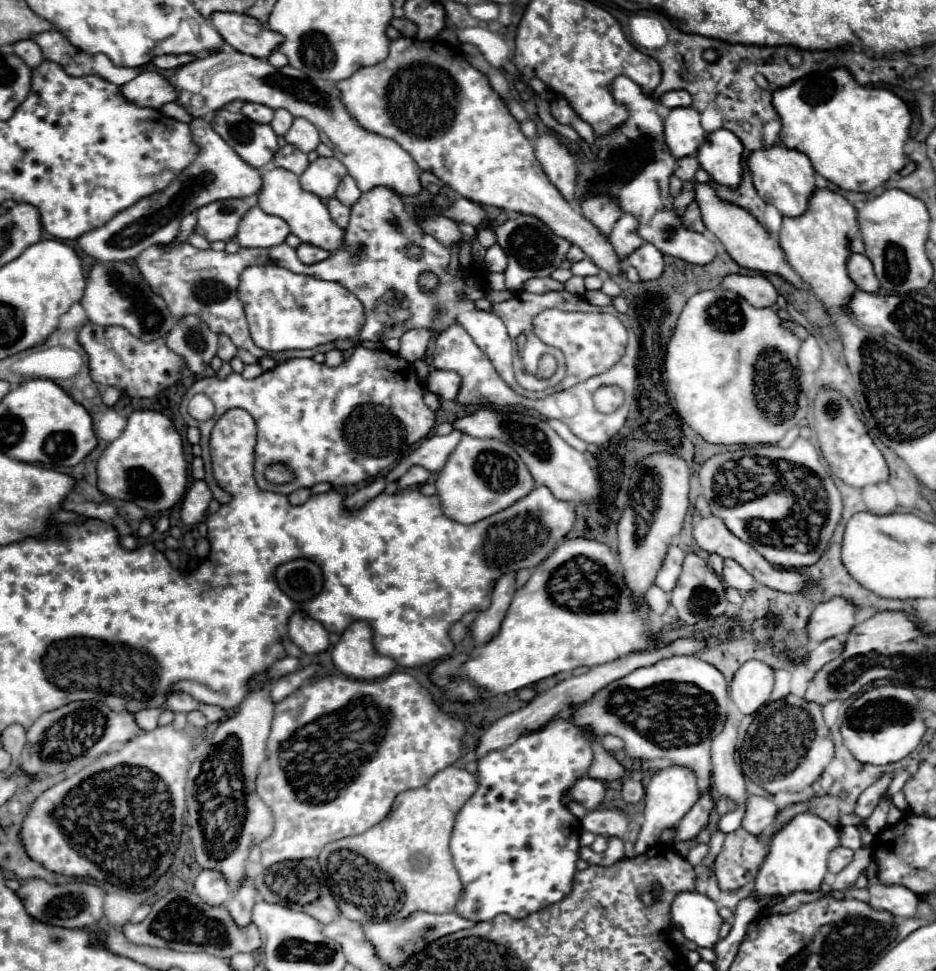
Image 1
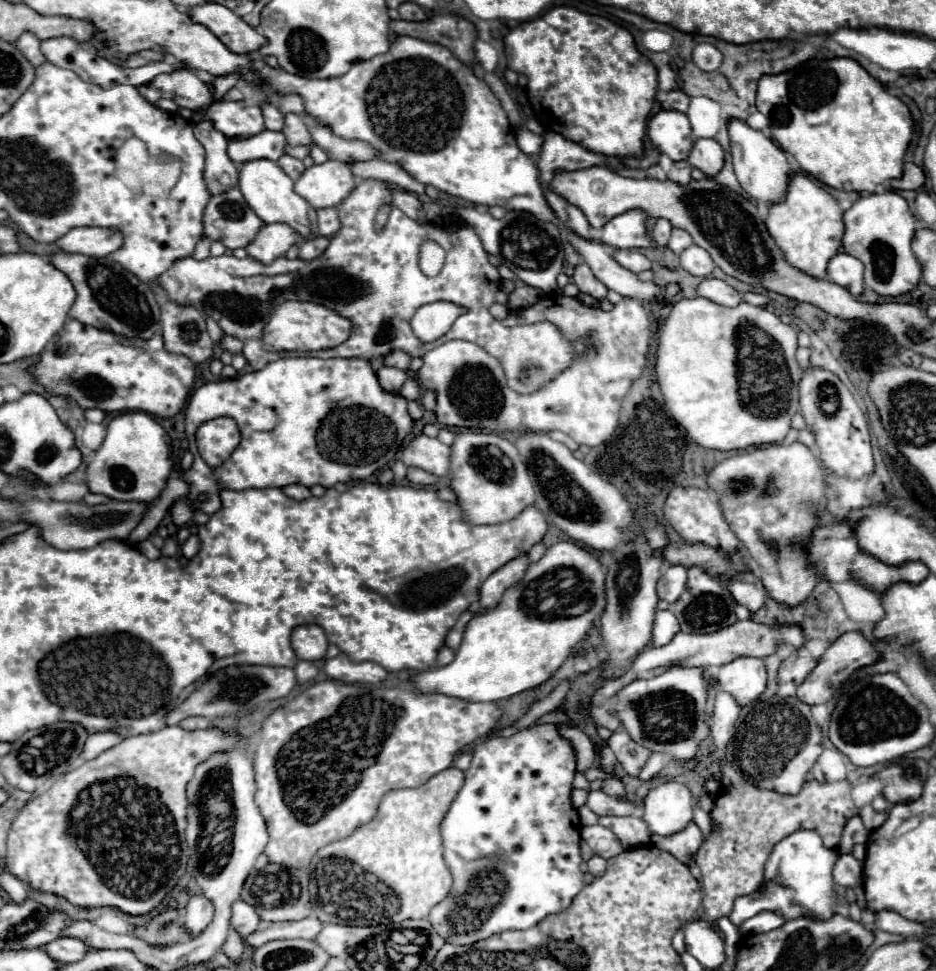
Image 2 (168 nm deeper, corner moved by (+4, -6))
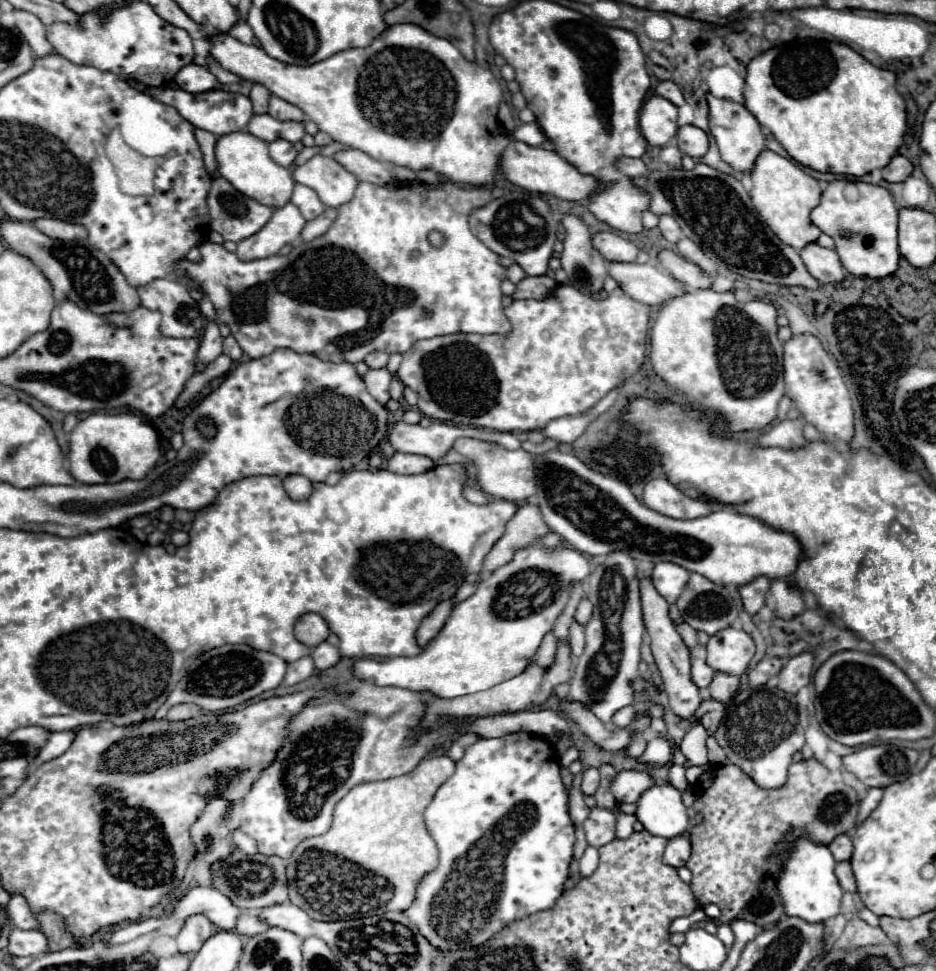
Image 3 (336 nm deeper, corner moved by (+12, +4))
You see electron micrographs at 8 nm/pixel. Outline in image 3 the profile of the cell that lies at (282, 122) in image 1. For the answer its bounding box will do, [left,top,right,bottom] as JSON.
[250,85,270,113]

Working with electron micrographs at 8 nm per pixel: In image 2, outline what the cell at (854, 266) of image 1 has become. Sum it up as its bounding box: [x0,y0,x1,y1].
[828,253,864,297]

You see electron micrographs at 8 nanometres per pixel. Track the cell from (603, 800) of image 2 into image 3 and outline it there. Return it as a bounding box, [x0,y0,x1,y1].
[612,771,656,803]

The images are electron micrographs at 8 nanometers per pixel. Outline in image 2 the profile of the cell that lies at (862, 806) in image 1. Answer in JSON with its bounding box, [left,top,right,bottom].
[838,815,870,853]

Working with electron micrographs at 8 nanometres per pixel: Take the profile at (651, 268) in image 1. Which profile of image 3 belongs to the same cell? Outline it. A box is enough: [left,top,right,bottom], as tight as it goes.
[592,231,638,261]

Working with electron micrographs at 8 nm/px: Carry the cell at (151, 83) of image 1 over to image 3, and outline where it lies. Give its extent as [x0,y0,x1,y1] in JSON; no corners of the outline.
[176,63,218,93]

